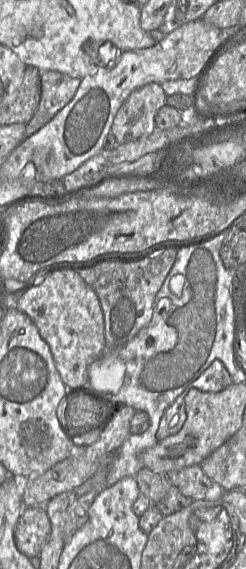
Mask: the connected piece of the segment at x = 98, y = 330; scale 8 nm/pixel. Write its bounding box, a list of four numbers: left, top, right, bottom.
[16,267,106,390]

